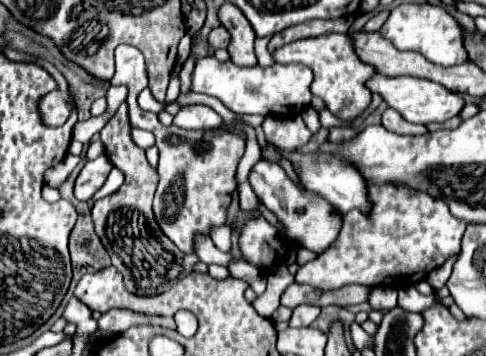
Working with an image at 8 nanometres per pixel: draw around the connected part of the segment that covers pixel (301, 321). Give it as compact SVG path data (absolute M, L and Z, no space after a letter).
M300 305L294 309L294 315L290 317L290 327L310 327L310 323L318 317L320 307L316 305Z

